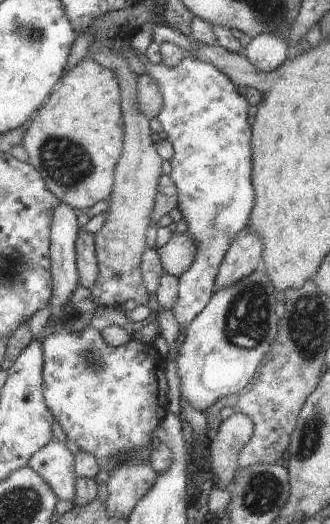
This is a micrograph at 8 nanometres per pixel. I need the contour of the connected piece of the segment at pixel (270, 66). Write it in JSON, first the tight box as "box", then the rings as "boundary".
{"box":[245,34,292,72],"boundary":[[[258,34],[245,47],[245,55],[256,72],[272,72],[286,62],[292,52],[292,42],[274,34]]]}

